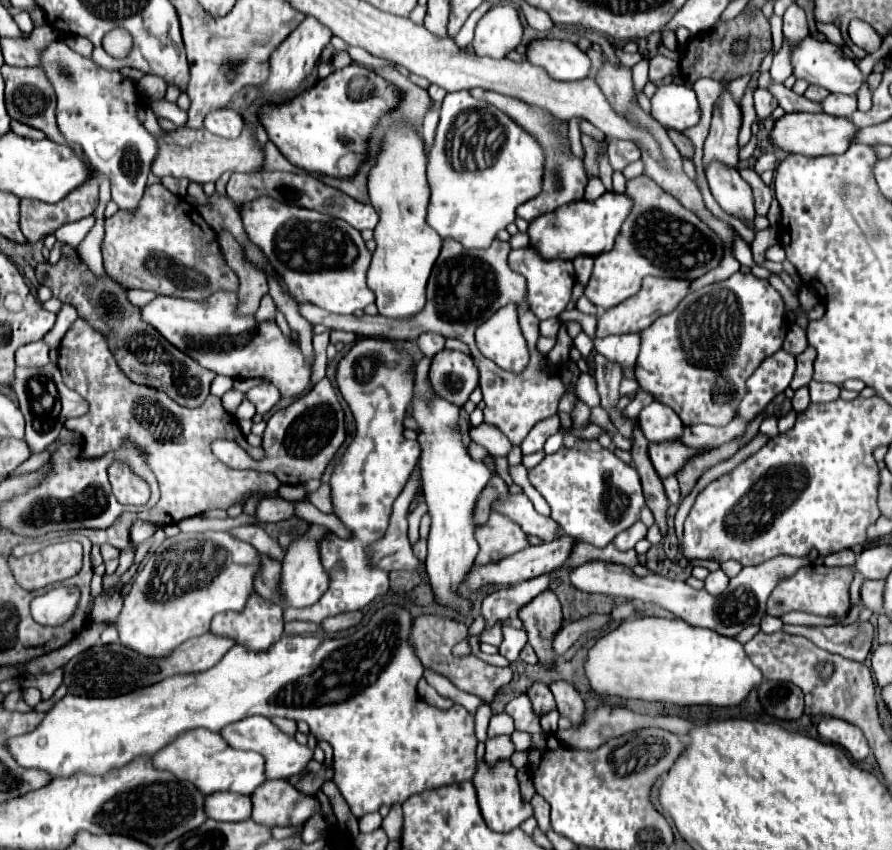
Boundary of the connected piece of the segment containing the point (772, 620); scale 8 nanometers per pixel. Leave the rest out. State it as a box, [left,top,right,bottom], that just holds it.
[760,615,782,633]

